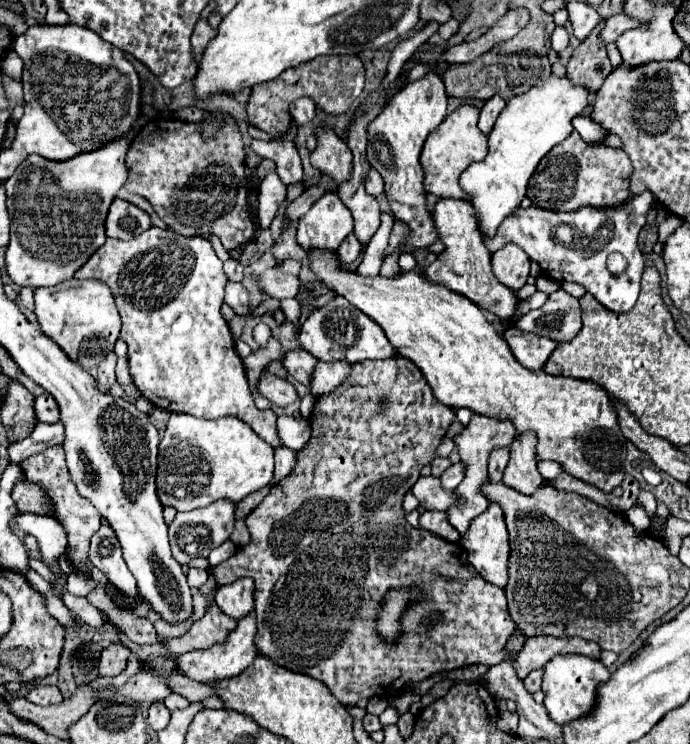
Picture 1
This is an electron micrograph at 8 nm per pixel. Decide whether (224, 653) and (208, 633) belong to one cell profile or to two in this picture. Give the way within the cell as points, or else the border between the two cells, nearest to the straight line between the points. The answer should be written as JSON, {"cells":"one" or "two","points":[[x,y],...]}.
{"cells":"two","points":[[175,657],[196,650],[205,650],[216,644],[225,644],[229,633],[236,629],[237,621]]}

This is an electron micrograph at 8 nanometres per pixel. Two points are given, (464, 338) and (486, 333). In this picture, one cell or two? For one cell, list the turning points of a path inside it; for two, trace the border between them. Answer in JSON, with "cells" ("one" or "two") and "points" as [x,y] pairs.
{"cells":"one","points":[[465,333]]}

